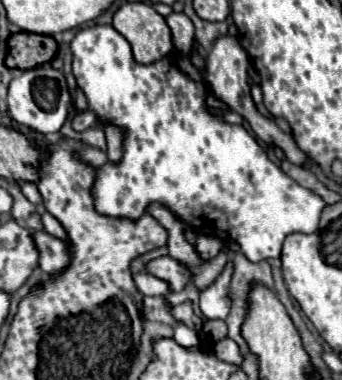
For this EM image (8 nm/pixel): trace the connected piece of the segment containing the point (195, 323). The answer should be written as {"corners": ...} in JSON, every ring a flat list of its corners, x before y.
{"corners":[[187,301,176,307,168,307,172,316,178,320,184,322,188,327,197,331,202,330,203,322,196,316,192,309,192,303]]}

